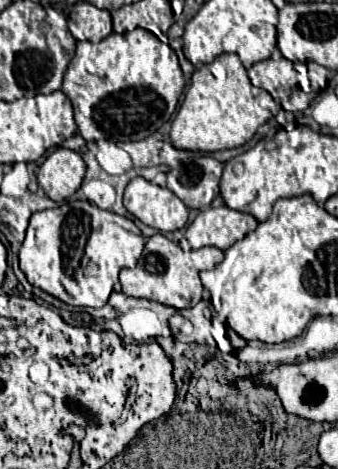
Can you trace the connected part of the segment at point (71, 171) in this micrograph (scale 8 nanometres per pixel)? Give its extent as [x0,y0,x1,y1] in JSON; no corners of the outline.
[38,147,86,201]

